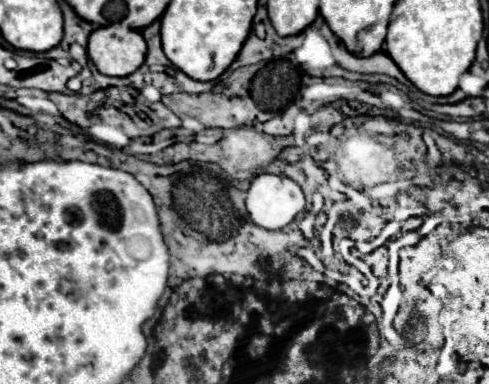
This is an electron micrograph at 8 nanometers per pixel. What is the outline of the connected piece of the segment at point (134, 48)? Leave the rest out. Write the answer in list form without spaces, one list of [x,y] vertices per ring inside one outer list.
[[[109,25],[91,33],[87,55],[99,73],[127,77],[143,65],[147,45],[139,31],[127,29],[125,25]]]

